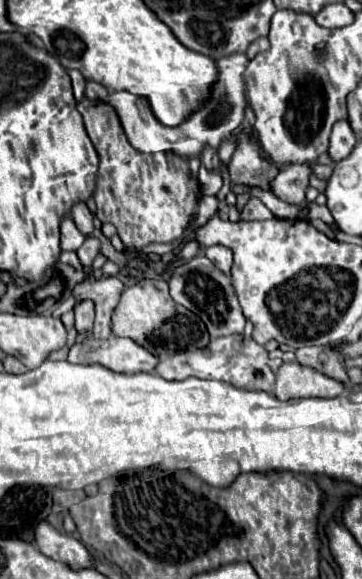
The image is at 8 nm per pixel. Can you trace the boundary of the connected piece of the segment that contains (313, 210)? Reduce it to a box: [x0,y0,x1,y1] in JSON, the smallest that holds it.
[307,202,335,226]

